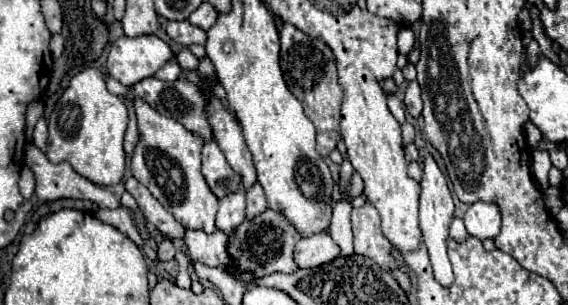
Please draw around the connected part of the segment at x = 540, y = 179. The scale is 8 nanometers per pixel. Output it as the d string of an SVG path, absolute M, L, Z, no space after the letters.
M534 151L532 155L532 173L534 173L534 183L542 189L548 187L548 171L550 171L552 163L546 151Z

